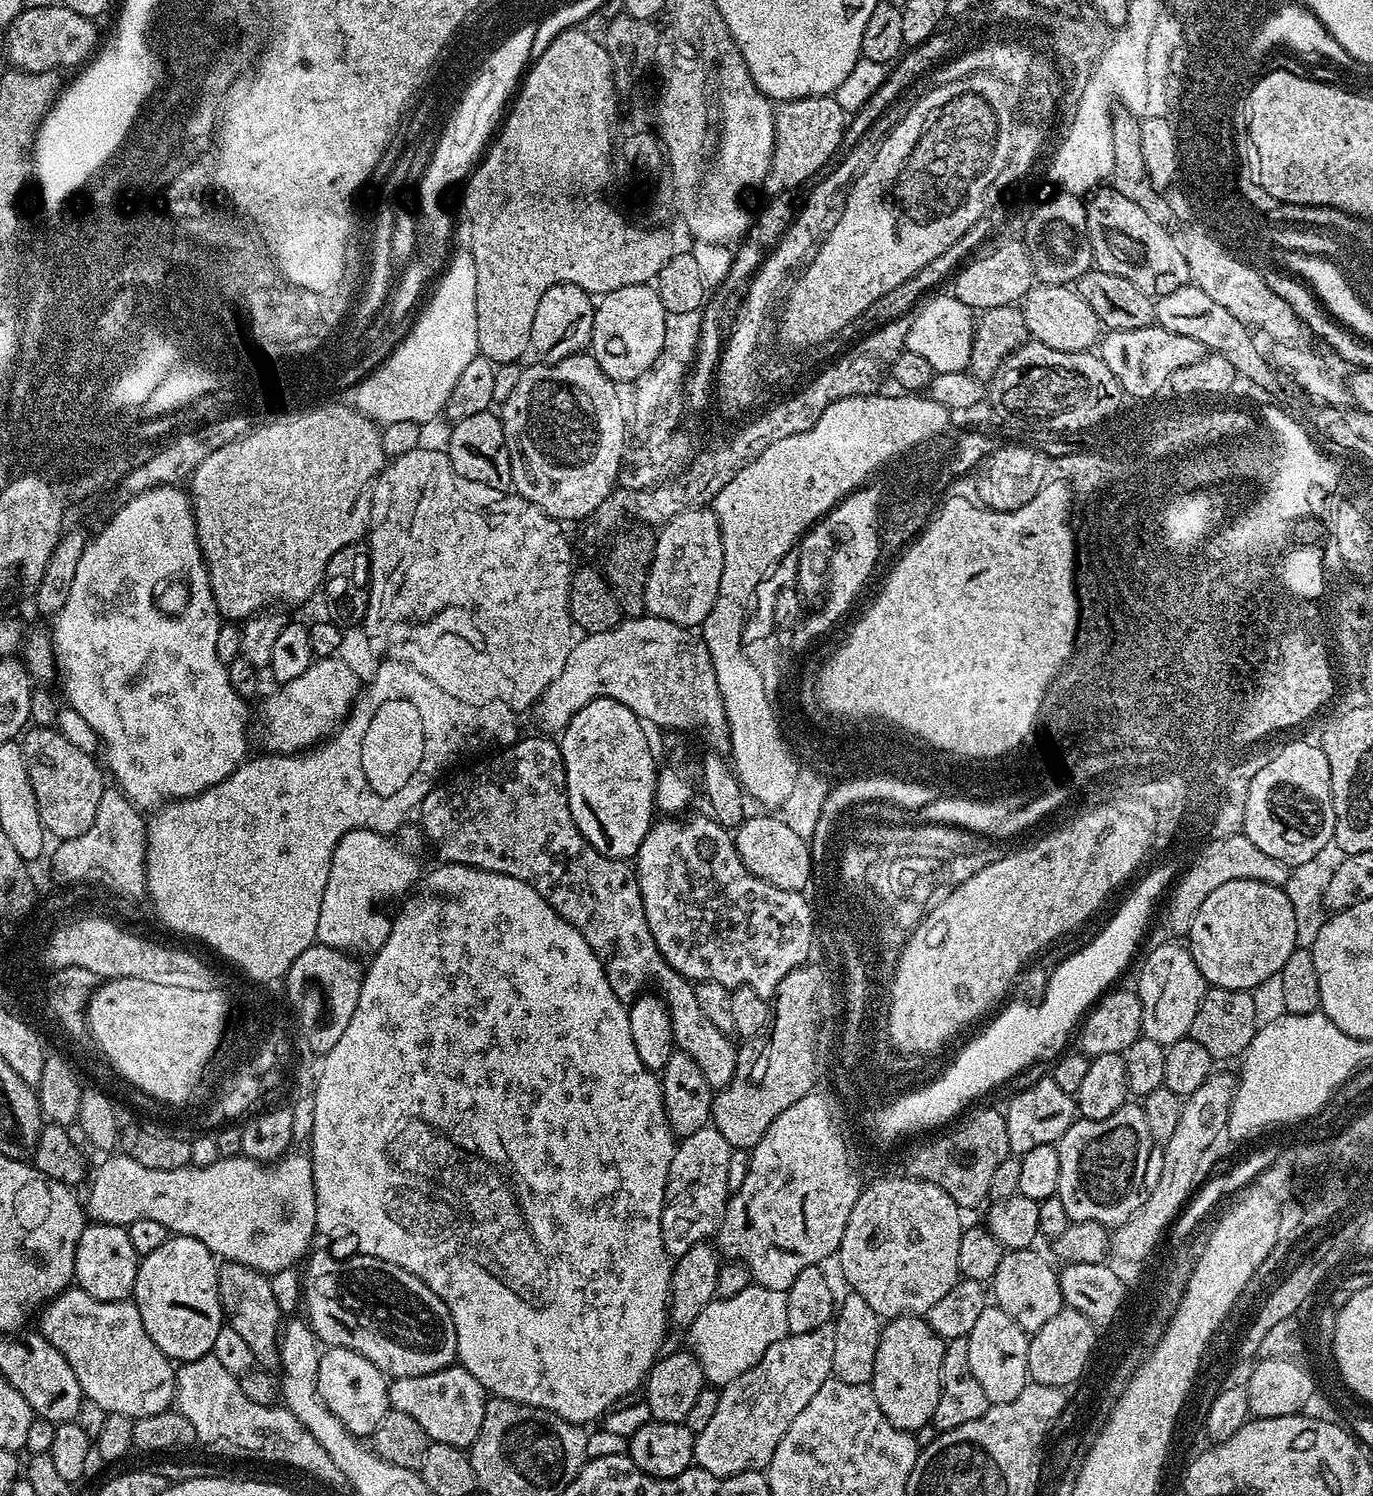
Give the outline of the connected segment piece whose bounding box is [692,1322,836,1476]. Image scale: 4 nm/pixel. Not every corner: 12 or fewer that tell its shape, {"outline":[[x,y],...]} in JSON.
{"outline":[[836,1325],[784,1336],[719,1389],[695,1467],[767,1469],[832,1376]]}

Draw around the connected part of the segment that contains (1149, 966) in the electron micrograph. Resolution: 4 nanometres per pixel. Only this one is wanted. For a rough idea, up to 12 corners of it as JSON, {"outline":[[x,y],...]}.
{"outline":[[1183,943],[1158,945],[1136,986],[1142,1034],[1185,1039],[1207,989]]}

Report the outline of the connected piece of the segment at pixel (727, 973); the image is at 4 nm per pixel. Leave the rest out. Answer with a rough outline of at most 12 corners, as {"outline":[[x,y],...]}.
{"outline":[[711,815],[660,818],[634,867],[693,982],[771,997],[809,963],[804,892]]}

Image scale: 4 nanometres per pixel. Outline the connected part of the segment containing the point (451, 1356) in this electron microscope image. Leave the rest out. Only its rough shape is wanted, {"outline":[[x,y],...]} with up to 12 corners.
{"outline":[[373,1256],[307,1257],[317,1341],[389,1378],[457,1363],[446,1302]]}

